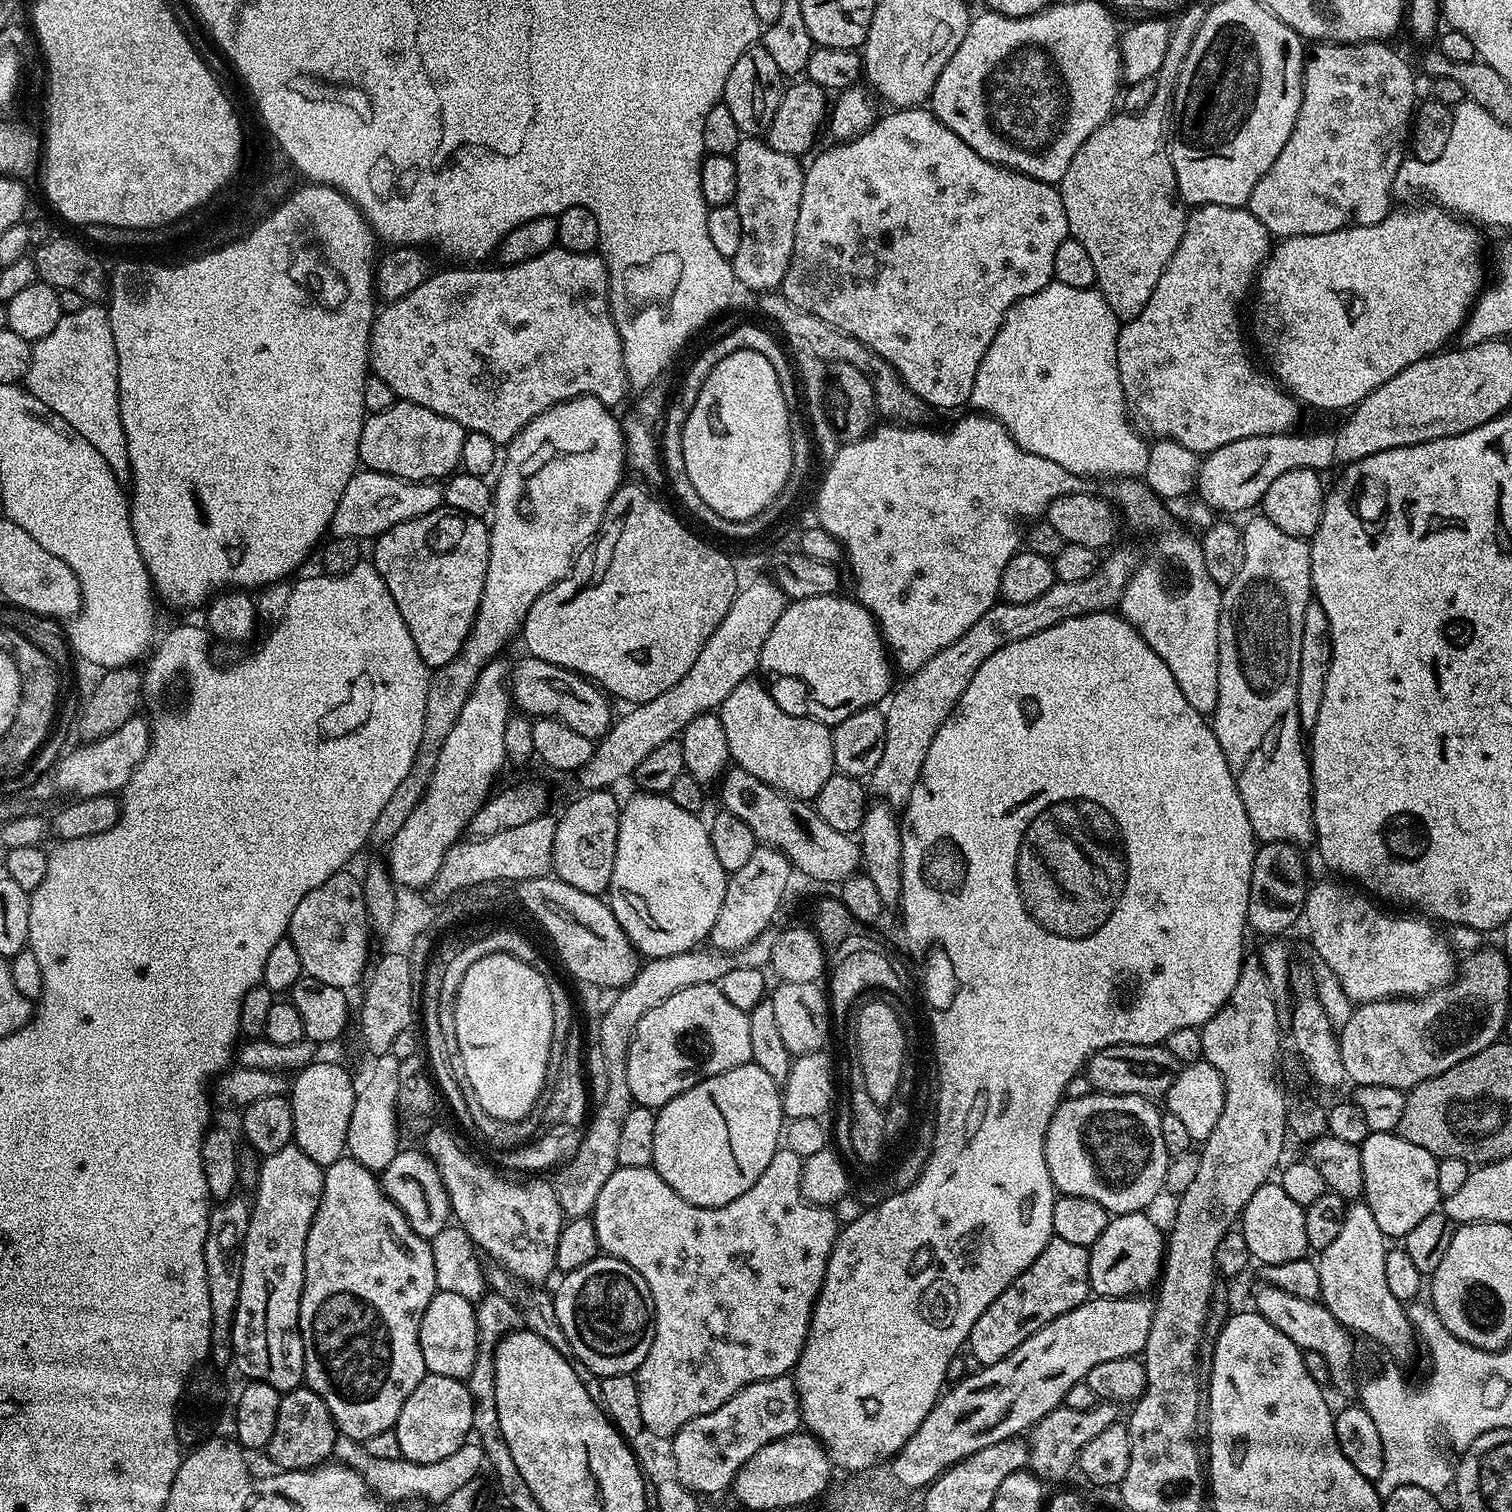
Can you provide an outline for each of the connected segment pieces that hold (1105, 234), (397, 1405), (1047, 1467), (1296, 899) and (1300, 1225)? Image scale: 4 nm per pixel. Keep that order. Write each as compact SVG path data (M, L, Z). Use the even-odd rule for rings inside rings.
M1196 2L1189 3L1184 11L1177 15L1171 27L1166 54L1164 54L1162 64L1160 64L1160 68L1155 74L1156 93L1154 94L1154 98L1150 98L1150 106L1146 106L1146 110L1142 110L1141 112L1113 115L1105 124L1098 126L1098 130L1094 130L1094 134L1090 134L1090 138L1086 142L1082 142L1078 154L1074 154L1074 158L1070 162L1066 174L1061 178L1058 185L1058 191L1062 198L1062 206L1066 210L1069 237L1082 242L1082 247L1086 250L1086 254L1090 254L1090 259L1094 261L1094 274L1096 275L1095 287L1104 295L1106 302L1110 306L1110 310L1114 310L1117 320L1121 322L1127 322L1138 314L1142 314L1146 302L1150 302L1150 298L1154 294L1154 286L1158 286L1158 278L1162 278L1162 274L1166 270L1170 258L1174 258L1174 250L1178 250L1178 242L1182 242L1184 222L1186 219L1186 205L1180 199L1180 193L1176 190L1176 175L1174 174L1172 153L1170 151L1170 111L1175 109L1177 79L1180 77L1181 68L1185 64L1186 56L1190 52L1190 46L1193 45L1194 38L1197 37L1198 30L1201 29L1202 22L1205 21L1206 16L1207 7L1196 4Z
M341 1158L338 1162L327 1165L324 1168L322 1198L318 1202L318 1210L314 1214L310 1234L306 1234L306 1278L300 1303L300 1333L304 1343L304 1362L310 1369L310 1375L306 1380L307 1387L312 1388L314 1394L322 1398L322 1402L326 1402L340 1436L369 1442L368 1440L374 1439L375 1436L380 1436L383 1432L391 1433L395 1429L396 1419L398 1414L402 1414L402 1406L406 1403L406 1398L414 1394L414 1386L418 1386L418 1382L422 1382L426 1374L422 1346L418 1342L418 1330L422 1322L422 1314L426 1306L430 1306L430 1302L436 1297L437 1291L431 1243L412 1229L402 1210L398 1210L396 1203L384 1192L377 1173L371 1172L366 1166L351 1158Z
M1098 1402L1093 1408L1061 1406L1050 1410L1046 1418L1042 1418L1032 1427L1026 1440L1031 1471L1045 1482L1062 1479L1071 1468L1073 1471L1077 1467L1082 1446L1086 1446L1086 1442L1090 1442L1098 1433L1106 1430L1106 1426L1121 1419L1120 1410L1121 1405L1116 1402Z
M1282 842L1261 843L1256 849L1254 866L1250 874L1247 927L1261 932L1264 938L1280 938L1303 917L1310 879L1304 869L1304 856L1295 844Z
M1269 1182L1254 1190L1254 1198L1246 1202L1238 1221L1238 1231L1246 1238L1246 1246L1250 1246L1253 1261L1260 1264L1277 1264L1302 1260L1309 1255L1304 1209L1305 1205L1289 1198L1278 1182Z

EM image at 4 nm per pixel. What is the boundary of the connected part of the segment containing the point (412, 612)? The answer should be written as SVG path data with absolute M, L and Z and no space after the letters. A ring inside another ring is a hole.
M437 510L422 518L395 524L375 537L373 544L376 545L372 548L370 562L378 574L382 574L382 582L386 582L386 590L390 590L394 606L398 606L398 614L402 614L402 622L406 622L410 638L414 638L414 646L418 646L418 654L422 654L422 662L426 662L430 670L446 667L468 641L468 631L472 628L486 582L490 558L488 530L489 525L479 516Z

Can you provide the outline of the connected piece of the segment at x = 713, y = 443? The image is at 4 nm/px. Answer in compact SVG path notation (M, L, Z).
M754 350L726 354L702 382L698 402L688 409L682 455L690 483L723 518L744 520L766 510L791 473L790 404L778 386L774 366Z

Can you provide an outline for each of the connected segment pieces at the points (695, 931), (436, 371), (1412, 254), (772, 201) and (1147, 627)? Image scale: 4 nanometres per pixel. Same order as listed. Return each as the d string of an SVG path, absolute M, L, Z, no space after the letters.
M640 792L635 795L630 797L628 801L625 799L620 809L616 857L614 858L614 870L606 893L607 903L612 909L614 918L618 918L622 930L630 938L632 947L636 949L641 957L655 958L657 956L673 956L674 954L690 952L693 948L703 945L712 935L712 927L718 918L718 910L722 910L722 902L726 898L729 873L722 870L722 865L719 864L718 857L714 854L714 846L710 846L708 824L705 821L700 821L701 817L697 813L682 810L682 806L676 805L667 794Z
M559 246L546 250L546 254L538 254L538 258L530 258L521 264L510 264L507 266L495 266L496 268L484 268L488 266L456 266L460 268L448 268L445 272L429 275L426 282L422 282L422 286L418 286L418 290L414 290L410 294L406 294L406 298L396 300L393 304L384 304L377 311L376 321L372 323L372 333L370 334L370 342L368 343L368 362L370 365L371 375L382 378L382 382L387 382L390 390L394 390L394 394L401 400L409 400L418 406L426 406L426 410L434 410L434 414L442 414L446 418L450 418L454 422L458 422L465 430L470 432L481 432L486 434L486 438L490 438L498 446L507 446L519 432L528 425L538 414L545 412L547 408L553 408L556 404L561 404L567 400L573 400L575 396L593 396L598 398L603 404L609 406L617 406L624 400L624 395L630 392L628 383L628 375L626 374L626 366L624 365L624 355L622 354L622 338L618 334L618 330L614 326L614 318L612 317L612 309L608 306L608 267L604 265L603 256L596 252L571 252Z
M1431 206L1432 208L1408 208L1405 212L1396 212L1397 210L1389 211L1386 218L1382 218L1382 222L1371 224L1370 226L1362 226L1361 224L1349 226L1347 228L1339 228L1337 232L1330 234L1310 234L1309 236L1286 236L1283 237L1273 247L1272 251L1268 253L1268 258L1264 262L1264 267L1258 273L1258 292L1260 288L1260 305L1252 312L1252 332L1250 328L1250 336L1256 339L1256 344L1260 347L1260 352L1264 355L1266 363L1272 367L1271 375L1275 377L1281 388L1285 392L1296 397L1301 405L1307 406L1309 404L1312 408L1325 408L1328 412L1336 412L1339 408L1343 410L1351 410L1360 404L1374 389L1382 386L1382 382L1390 382L1390 378L1394 378L1394 374L1398 374L1406 366L1410 366L1414 362L1418 362L1422 358L1432 356L1434 353L1441 351L1449 343L1448 339L1455 337L1463 328L1465 320L1468 319L1468 313L1472 311L1472 306L1476 302L1477 296L1480 295L1482 289L1485 287L1484 281L1484 264L1480 261L1480 236L1476 233L1477 225L1472 222L1465 222L1463 219L1457 218L1453 213L1444 211L1439 206Z
M764 138L741 139L734 159L738 170L734 206L738 210L738 219L742 221L742 242L738 246L738 254L730 258L732 273L741 289L749 288L755 294L774 292L783 285L790 258L794 254L794 230L798 226L798 206L802 206L806 168L797 157L774 150L774 146L770 146Z
M1176 532L1173 536L1164 536L1156 544L1156 564L1141 563L1130 578L1126 590L1118 605L1119 615L1138 630L1138 634L1170 666L1178 690L1186 694L1186 702L1194 710L1211 714L1218 706L1218 622L1220 621L1221 585L1210 578L1206 570L1206 561L1202 559L1199 539L1194 535L1183 536Z

